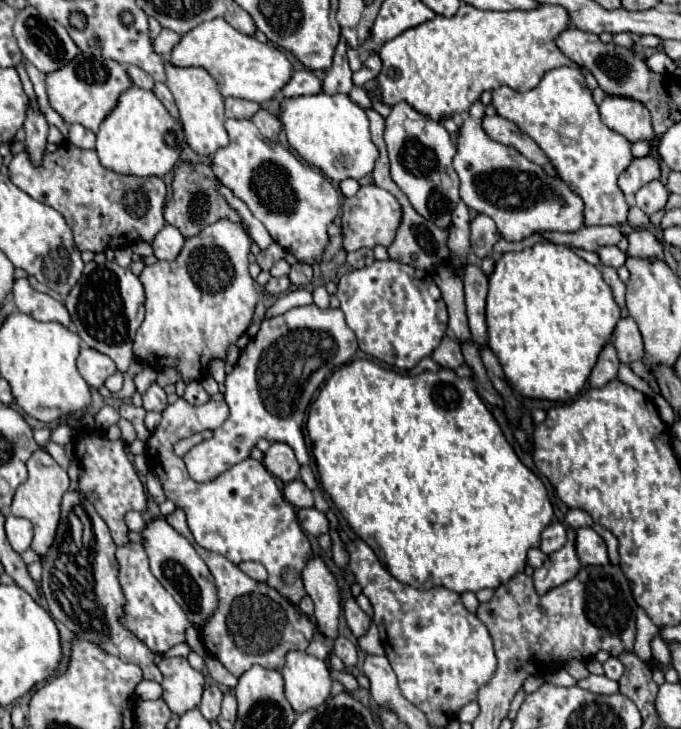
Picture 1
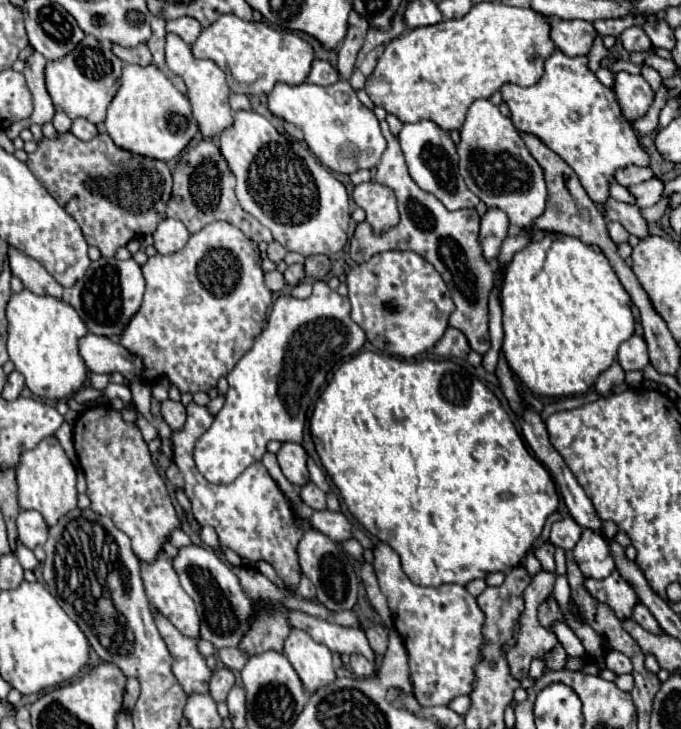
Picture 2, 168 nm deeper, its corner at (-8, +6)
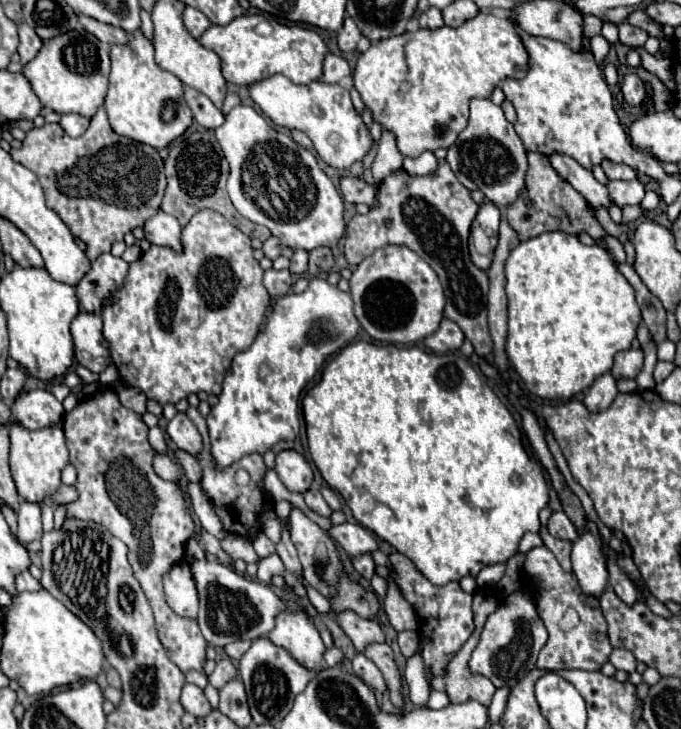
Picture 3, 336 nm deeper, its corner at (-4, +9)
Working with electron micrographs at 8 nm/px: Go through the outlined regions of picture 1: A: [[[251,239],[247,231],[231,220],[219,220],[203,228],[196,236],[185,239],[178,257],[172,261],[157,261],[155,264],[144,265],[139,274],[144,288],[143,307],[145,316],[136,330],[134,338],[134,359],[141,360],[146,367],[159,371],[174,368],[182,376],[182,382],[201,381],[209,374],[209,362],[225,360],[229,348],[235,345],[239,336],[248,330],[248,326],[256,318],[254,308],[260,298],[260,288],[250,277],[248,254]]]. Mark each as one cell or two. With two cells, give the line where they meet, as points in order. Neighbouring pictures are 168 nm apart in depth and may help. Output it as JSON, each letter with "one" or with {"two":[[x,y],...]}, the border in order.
{"A":"one"}

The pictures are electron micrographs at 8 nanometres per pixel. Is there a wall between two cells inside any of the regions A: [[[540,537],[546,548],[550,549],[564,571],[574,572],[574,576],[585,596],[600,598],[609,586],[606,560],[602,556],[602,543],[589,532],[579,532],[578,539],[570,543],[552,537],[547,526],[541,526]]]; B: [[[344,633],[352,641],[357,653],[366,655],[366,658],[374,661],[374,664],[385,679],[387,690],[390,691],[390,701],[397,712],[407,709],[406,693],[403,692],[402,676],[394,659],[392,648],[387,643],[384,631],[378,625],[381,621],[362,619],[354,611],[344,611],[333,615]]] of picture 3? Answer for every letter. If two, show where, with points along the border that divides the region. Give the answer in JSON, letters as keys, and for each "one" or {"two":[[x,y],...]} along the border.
{"A":{"two":[[572,543],[570,549],[572,571]]},"B":{"two":[[386,642],[372,642],[363,650],[363,653]]}}

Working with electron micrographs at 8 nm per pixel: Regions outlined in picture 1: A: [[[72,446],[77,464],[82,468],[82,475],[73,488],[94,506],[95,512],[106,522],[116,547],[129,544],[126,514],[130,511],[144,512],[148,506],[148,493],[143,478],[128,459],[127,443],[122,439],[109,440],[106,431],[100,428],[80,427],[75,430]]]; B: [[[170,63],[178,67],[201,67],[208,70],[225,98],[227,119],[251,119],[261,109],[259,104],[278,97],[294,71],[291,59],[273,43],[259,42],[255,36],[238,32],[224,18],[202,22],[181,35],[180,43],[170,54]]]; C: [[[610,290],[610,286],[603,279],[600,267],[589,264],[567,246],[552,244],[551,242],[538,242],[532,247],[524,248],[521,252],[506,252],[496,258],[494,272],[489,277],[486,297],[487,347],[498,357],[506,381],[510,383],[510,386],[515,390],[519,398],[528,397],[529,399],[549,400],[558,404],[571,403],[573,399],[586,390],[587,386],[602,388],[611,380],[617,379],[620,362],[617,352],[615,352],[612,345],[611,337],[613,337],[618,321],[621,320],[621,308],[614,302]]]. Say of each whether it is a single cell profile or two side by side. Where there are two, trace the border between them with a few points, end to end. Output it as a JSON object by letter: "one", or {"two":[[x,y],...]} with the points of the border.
{"A":"one","B":{"two":[[225,98],[227,96],[241,97],[254,101],[258,105]]},"C":{"two":[[610,340],[597,356],[588,376],[588,385]]}}

